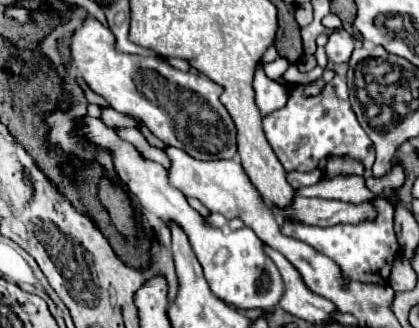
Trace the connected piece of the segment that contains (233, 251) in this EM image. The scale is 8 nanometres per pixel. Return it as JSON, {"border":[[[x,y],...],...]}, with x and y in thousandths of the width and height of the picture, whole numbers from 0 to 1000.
{"border":[[[200,357],[196,405],[229,442],[258,454],[272,473],[272,515],[286,540],[286,552],[305,570],[315,595],[325,595],[329,619],[348,649],[372,655],[387,674],[411,674],[430,698],[439,698],[473,796],[482,802],[487,838],[496,851],[496,869],[506,893],[530,912],[544,930],[558,930],[568,942],[621,942],[640,948],[663,930],[668,905],[678,899],[678,857],[668,845],[668,826],[659,820],[654,796],[630,771],[630,735],[592,692],[578,698],[516,698],[492,668],[449,625],[439,588],[420,576],[401,552],[401,521],[368,497],[344,485],[320,442],[305,430],[291,430],[267,393],[258,393],[239,363]]]}

